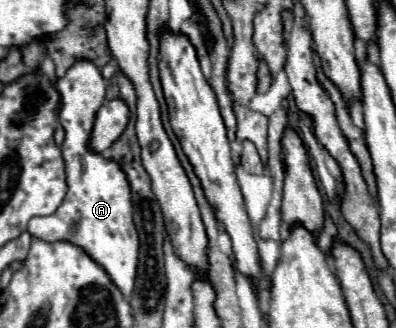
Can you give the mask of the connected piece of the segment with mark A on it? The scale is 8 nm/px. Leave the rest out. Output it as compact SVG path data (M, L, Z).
M80 60L80 64L74 64L66 72L66 76L56 82L56 88L62 94L62 106L58 116L60 124L66 130L62 154L66 160L68 192L54 214L34 216L28 222L28 232L46 242L68 240L84 248L86 254L92 256L110 274L120 292L124 296L130 296L138 264L138 232L132 222L130 184L122 166L116 160L104 158L88 146L96 112L104 102L106 82L94 64L88 64L88 60Z

